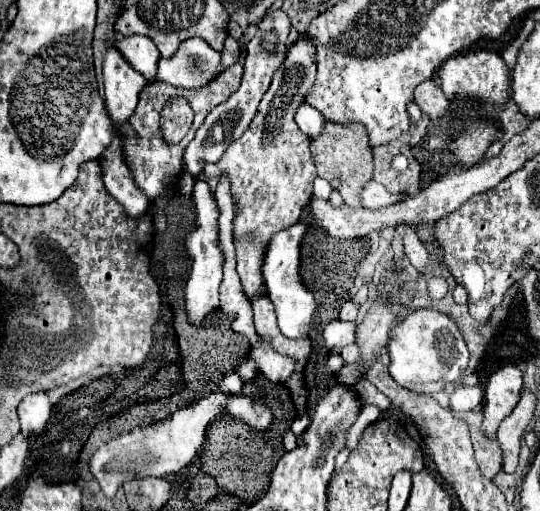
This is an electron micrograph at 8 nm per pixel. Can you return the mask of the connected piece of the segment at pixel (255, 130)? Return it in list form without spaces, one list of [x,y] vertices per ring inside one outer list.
[[[306,32],[288,48],[286,60],[274,72],[272,84],[266,90],[258,114],[250,122],[248,130],[240,140],[228,146],[224,156],[216,164],[208,164],[204,174],[208,178],[226,176],[232,186],[232,198],[236,202],[236,220],[234,220],[234,244],[238,254],[238,274],[246,294],[252,300],[256,332],[272,340],[272,346],[290,354],[292,358],[308,358],[312,352],[309,339],[292,340],[280,334],[276,324],[276,310],[268,294],[264,294],[264,276],[262,264],[268,242],[280,230],[292,226],[300,216],[304,206],[312,198],[312,182],[318,176],[314,158],[310,152],[310,138],[304,134],[296,122],[296,110],[306,102],[306,92],[314,86],[316,80],[316,46]]]

